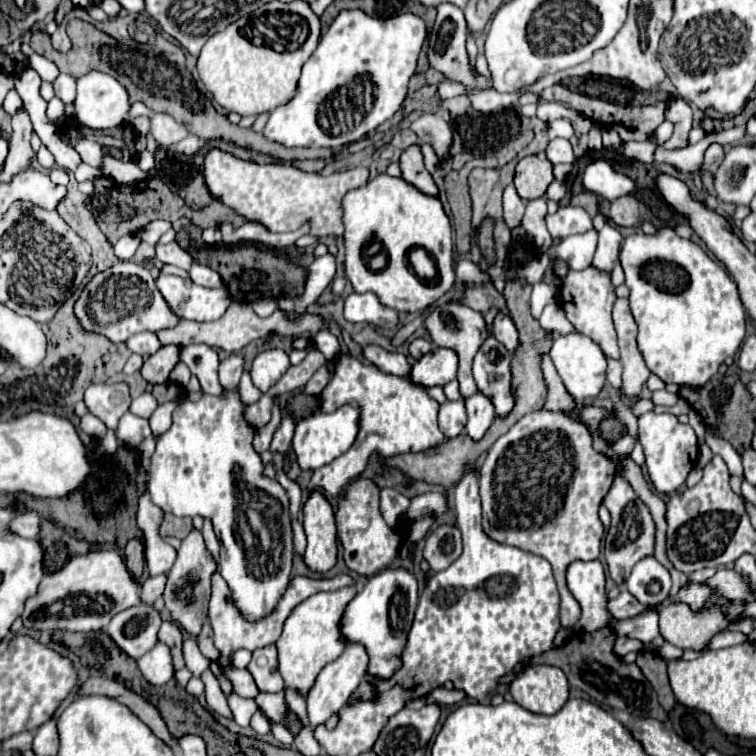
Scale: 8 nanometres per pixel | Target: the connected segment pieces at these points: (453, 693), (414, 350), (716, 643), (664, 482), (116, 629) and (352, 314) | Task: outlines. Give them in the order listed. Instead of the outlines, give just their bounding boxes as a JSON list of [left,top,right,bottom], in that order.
[[429,687,465,705],[409,339,433,359],[707,631,747,649],[639,413,697,493],[107,605,161,659],[345,293,399,329]]

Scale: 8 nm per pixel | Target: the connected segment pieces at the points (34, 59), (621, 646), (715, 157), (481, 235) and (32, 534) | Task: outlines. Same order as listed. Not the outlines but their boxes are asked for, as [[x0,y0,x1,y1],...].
[[27,53,59,83],[615,637,645,657],[703,145,725,173],[477,219,493,263],[9,511,41,539]]

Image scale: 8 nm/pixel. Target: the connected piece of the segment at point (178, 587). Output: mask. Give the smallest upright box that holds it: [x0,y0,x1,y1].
[163,529,217,641]

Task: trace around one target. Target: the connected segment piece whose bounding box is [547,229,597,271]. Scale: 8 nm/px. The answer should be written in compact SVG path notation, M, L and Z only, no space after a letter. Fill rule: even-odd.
M589 229L581 235L569 235L559 245L549 247L549 257L559 257L567 261L577 271L591 265L591 259L597 249L597 231Z

